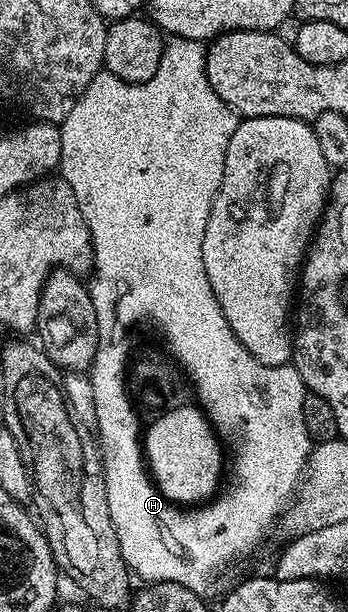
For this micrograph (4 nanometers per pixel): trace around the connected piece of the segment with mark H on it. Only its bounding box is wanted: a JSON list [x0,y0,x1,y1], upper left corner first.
[58,37,314,595]

